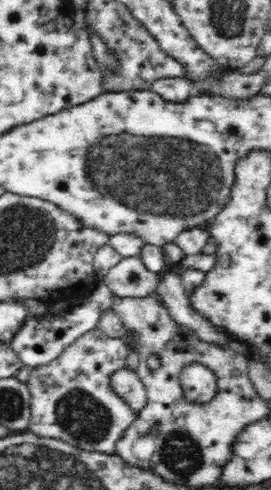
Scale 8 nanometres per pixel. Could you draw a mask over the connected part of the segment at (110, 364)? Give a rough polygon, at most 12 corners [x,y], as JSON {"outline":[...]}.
{"outline":[[93,327],[31,369],[37,436],[115,453],[125,339]]}

